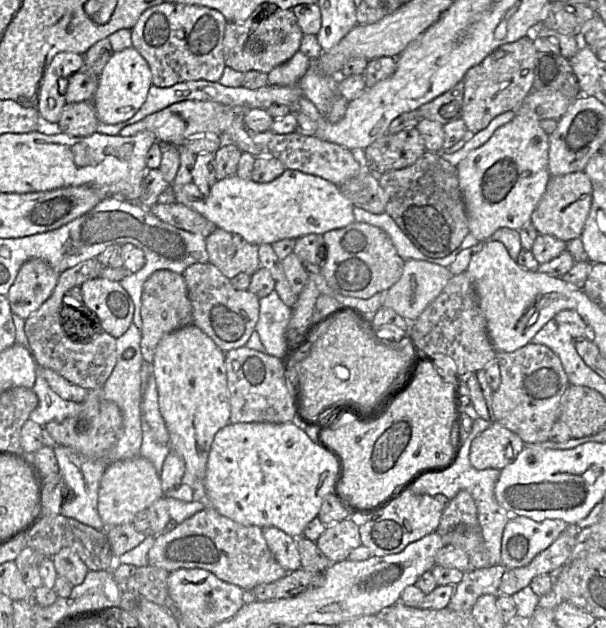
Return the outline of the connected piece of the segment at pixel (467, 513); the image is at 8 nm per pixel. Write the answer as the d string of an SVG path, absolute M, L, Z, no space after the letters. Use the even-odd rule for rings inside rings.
M460 491L449 501L443 510L436 532L441 536L445 546L459 547L468 554L470 569L490 566L478 521L477 507L467 491Z

